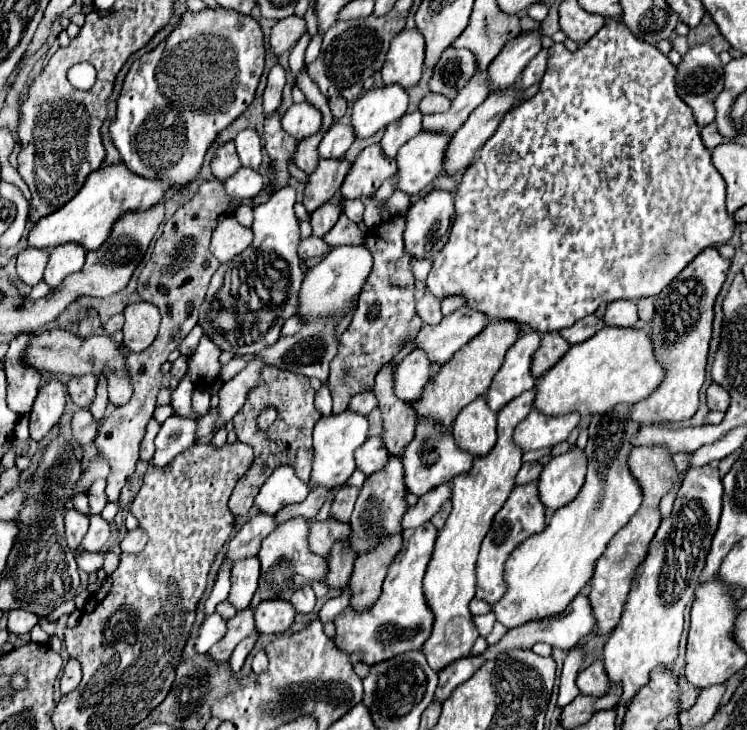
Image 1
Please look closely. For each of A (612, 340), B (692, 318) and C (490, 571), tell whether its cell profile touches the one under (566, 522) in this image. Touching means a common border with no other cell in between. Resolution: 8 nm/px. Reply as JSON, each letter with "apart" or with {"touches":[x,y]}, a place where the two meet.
{"A":{"touches":[609,409]},"B":{"touches":[633,419]},"C":{"touches":[507,561]}}

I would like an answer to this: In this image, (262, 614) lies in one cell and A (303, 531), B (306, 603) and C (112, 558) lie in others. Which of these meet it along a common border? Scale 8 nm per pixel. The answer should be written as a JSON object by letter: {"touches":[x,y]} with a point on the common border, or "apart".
{"A":{"touches":[273,599]},"B":{"touches":[294,608]},"C":"apart"}

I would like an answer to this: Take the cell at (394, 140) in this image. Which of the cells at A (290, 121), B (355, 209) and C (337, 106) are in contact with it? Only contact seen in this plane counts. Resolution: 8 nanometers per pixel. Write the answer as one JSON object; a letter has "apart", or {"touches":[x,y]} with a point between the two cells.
{"A":"apart","B":"apart","C":"apart"}

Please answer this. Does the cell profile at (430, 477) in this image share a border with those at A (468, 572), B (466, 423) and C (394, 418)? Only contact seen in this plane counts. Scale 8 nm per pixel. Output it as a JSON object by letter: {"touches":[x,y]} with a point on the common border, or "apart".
{"A":{"touches":[464,472]},"B":{"touches":[457,443]},"C":{"touches":[411,439]}}

